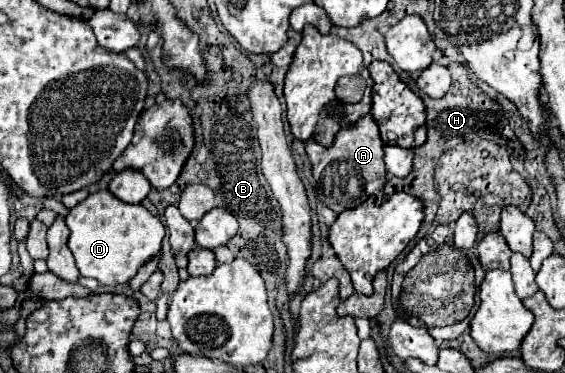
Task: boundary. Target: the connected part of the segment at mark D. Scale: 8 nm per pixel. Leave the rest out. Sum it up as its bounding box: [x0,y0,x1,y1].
[66,169,166,285]

